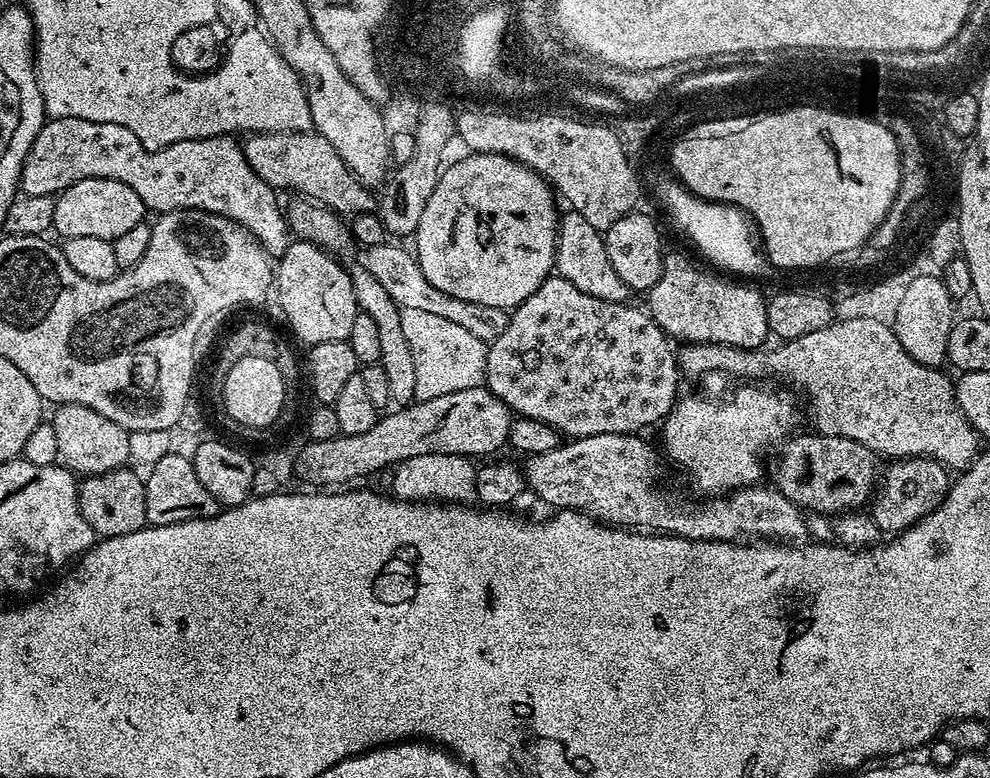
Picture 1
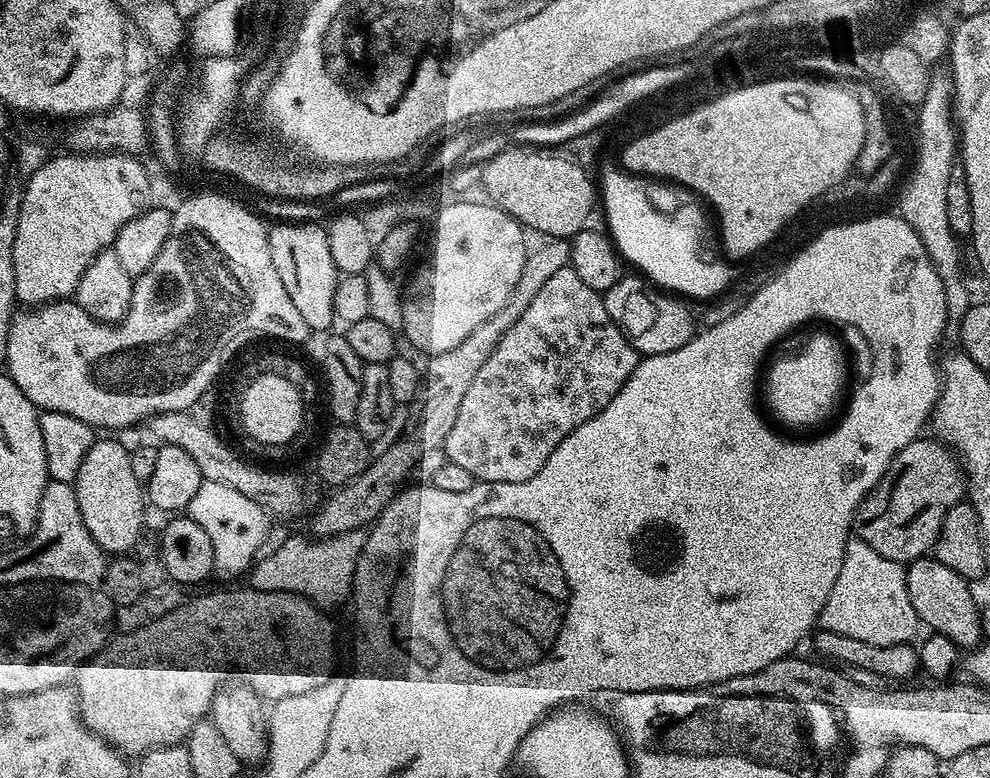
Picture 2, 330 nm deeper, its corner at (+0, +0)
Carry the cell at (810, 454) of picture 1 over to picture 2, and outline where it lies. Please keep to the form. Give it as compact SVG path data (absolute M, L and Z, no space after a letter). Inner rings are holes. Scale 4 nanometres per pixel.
M917 438L908 443L890 462L886 474L868 492L868 496L856 511L854 532L870 546L882 554L905 566L914 560L927 557L936 547L936 539L942 530L942 522L954 505L966 496L966 477L956 455L947 444L935 439Z

